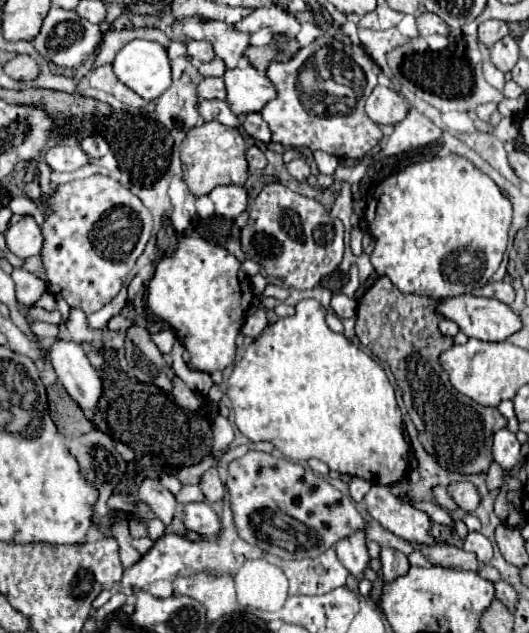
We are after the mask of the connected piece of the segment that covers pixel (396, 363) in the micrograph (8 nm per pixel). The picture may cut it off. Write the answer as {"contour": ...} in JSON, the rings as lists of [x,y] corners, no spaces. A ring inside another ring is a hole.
{"contour":[[[382,276],[358,304],[356,336],[372,350],[372,354],[390,366],[424,450],[428,450],[428,454],[432,454],[432,458],[446,470],[482,474],[488,472],[492,462],[492,436],[496,430],[504,428],[508,420],[498,408],[480,406],[464,394],[458,394],[450,384],[438,358],[454,344],[454,340],[440,334],[440,316],[434,312],[436,306],[438,300],[404,294],[392,286],[390,278]]]}

